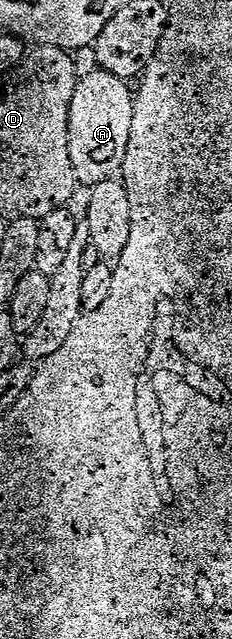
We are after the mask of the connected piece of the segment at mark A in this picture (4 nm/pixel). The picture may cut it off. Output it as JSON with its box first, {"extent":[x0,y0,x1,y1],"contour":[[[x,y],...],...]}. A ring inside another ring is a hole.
{"extent":[68,69,135,185],"contour":[[[101,69],[79,78],[76,93],[72,93],[72,105],[68,109],[68,157],[79,184],[93,185],[113,179],[121,172],[122,162],[128,149],[128,137],[132,133],[132,113],[135,92],[125,79]]]}

